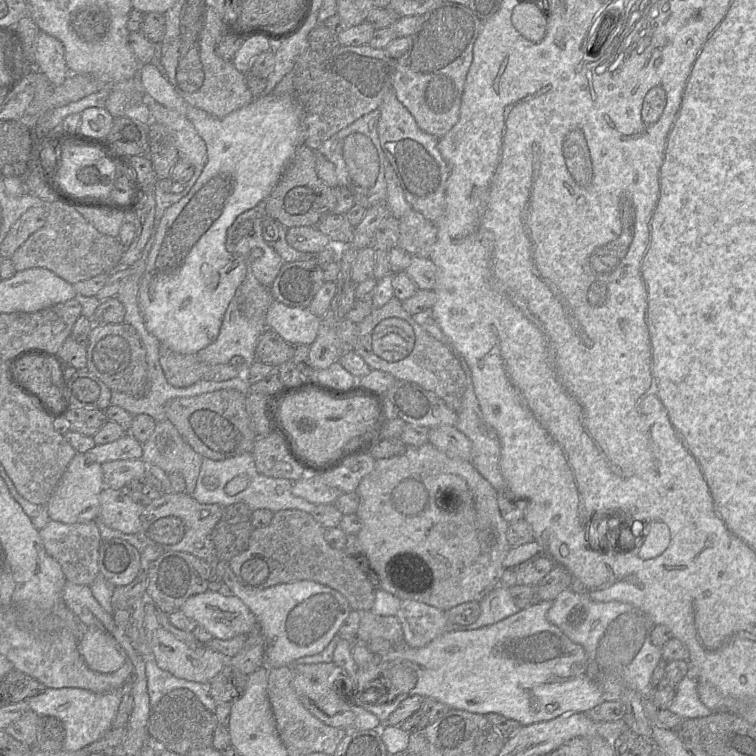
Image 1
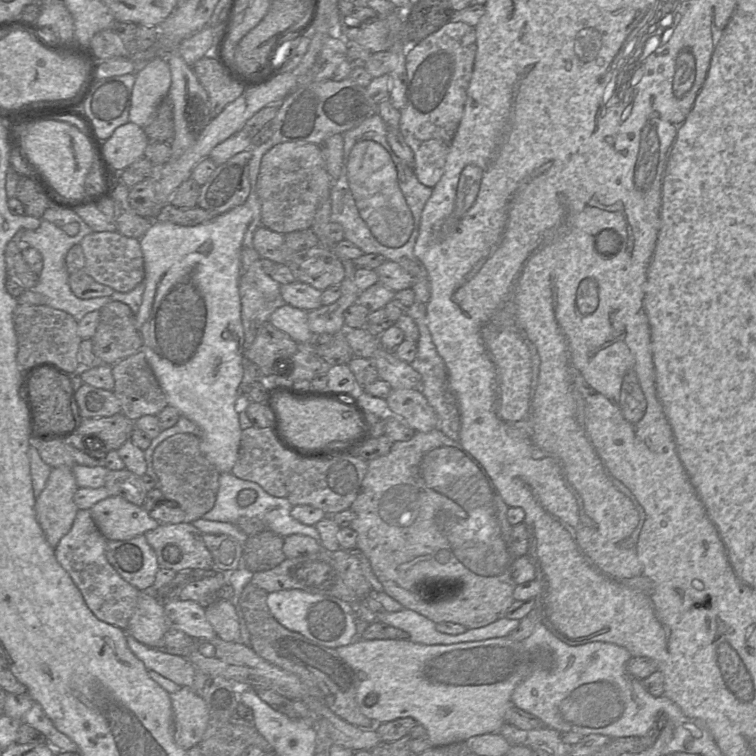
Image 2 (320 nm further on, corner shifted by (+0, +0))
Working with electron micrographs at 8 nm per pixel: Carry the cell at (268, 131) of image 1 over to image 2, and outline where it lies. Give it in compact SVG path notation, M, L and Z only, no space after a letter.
M244 203L196 226L152 221L139 239L144 258L145 290L136 314L136 328L143 339L142 351L166 395L168 405L179 409L199 427L201 451L219 473L232 471L242 433L239 385L243 378L244 329L239 280L242 241L250 220L251 210Z

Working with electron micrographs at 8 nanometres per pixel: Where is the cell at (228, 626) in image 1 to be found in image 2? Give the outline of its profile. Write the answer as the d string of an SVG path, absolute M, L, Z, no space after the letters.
M175 599L164 603L165 619L169 629L183 631L193 639L213 639L217 634L208 622L205 608L191 600Z

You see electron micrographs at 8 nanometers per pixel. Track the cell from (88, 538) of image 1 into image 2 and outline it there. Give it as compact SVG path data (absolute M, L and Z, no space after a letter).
M80 509L70 531L55 547L55 556L81 592L92 613L99 620L125 630L135 612L140 591L126 582L106 559L107 541L97 528L90 509Z

